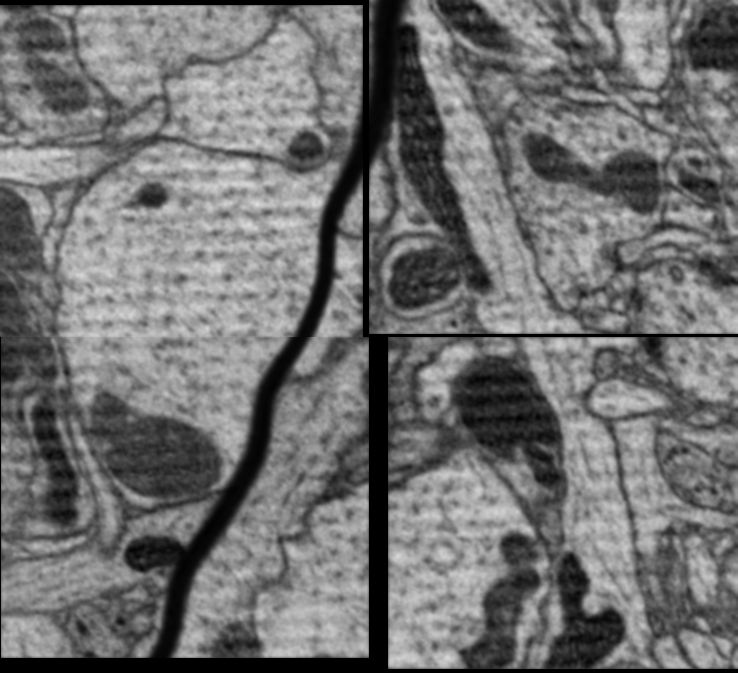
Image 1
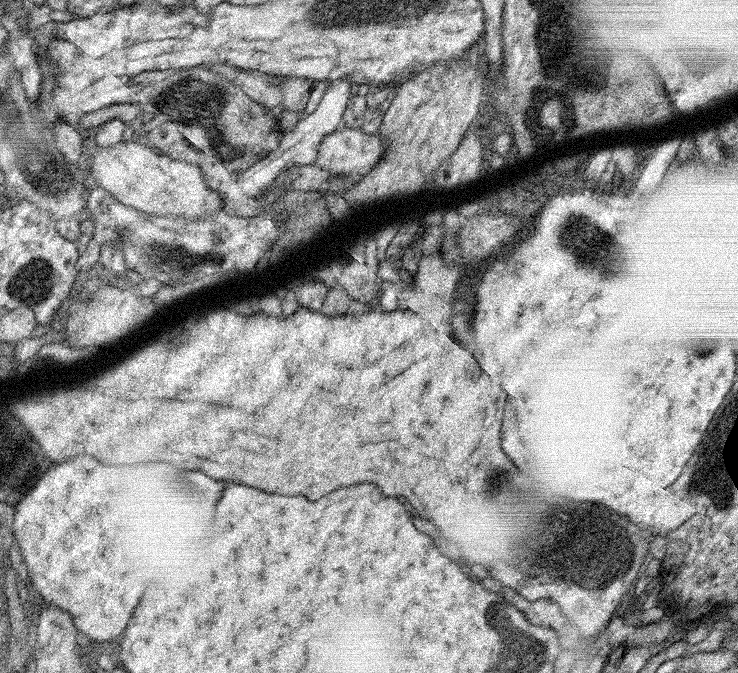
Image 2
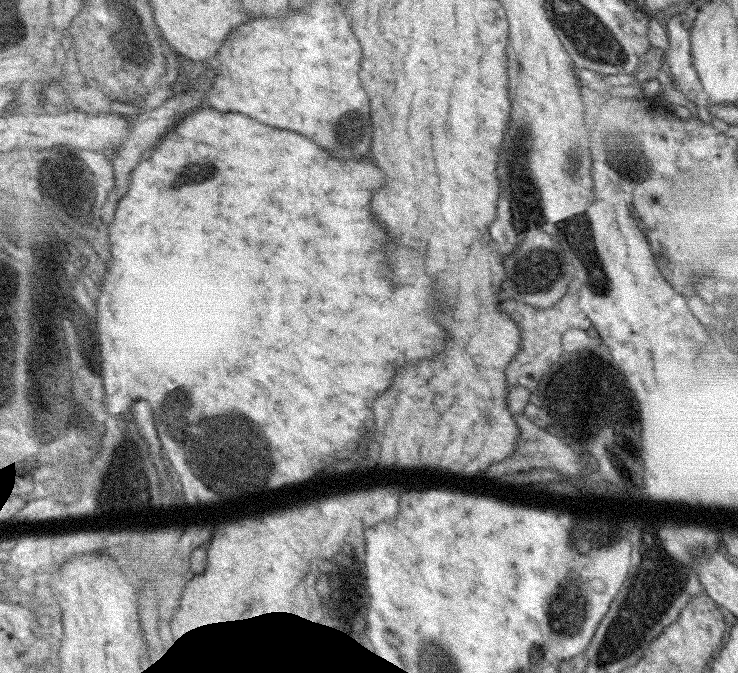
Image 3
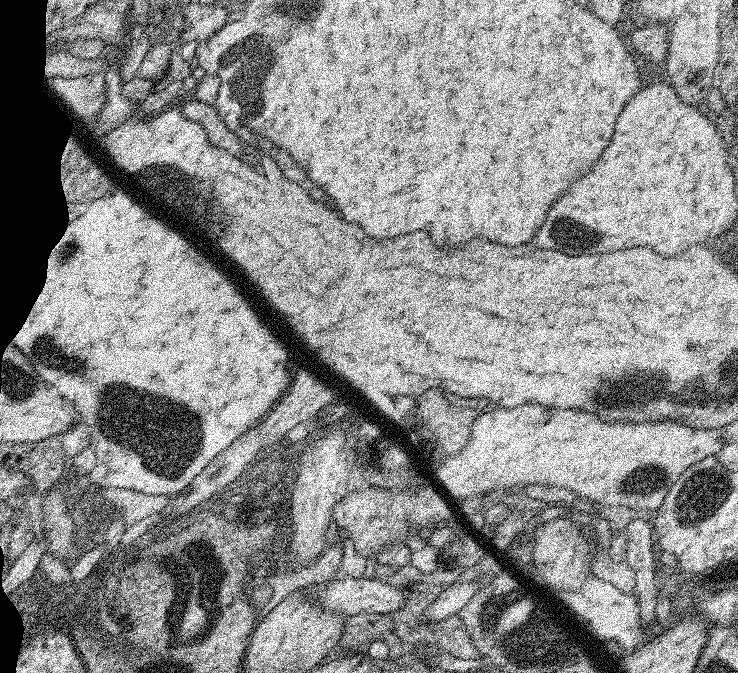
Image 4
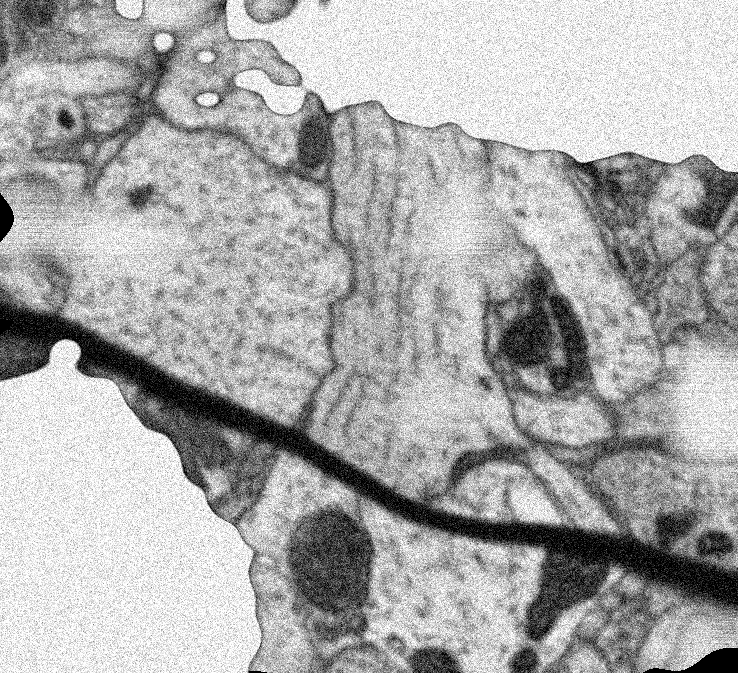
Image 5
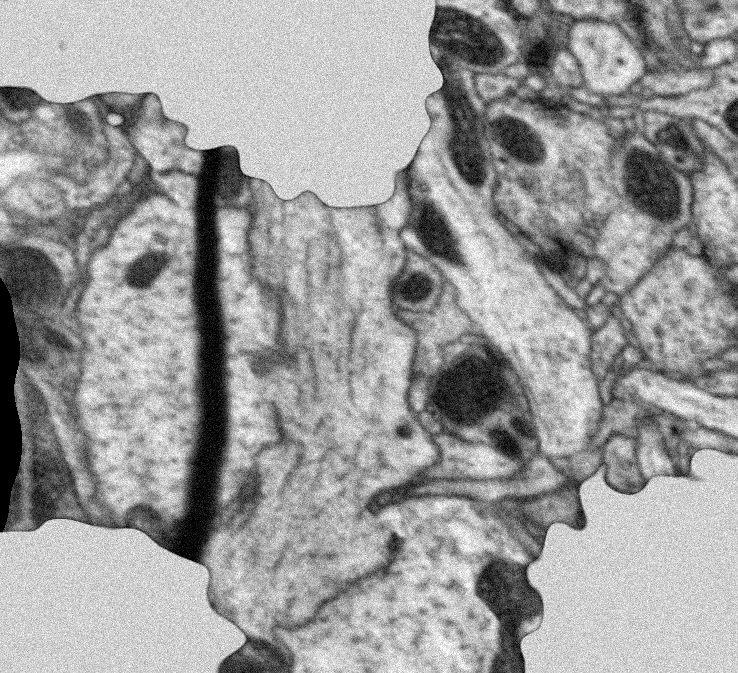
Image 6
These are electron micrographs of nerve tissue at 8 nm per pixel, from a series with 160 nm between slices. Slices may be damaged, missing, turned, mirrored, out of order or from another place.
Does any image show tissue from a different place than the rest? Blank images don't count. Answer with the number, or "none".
none

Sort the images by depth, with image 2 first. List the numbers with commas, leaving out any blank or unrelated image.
2, 4, 5, 6, 3, 1

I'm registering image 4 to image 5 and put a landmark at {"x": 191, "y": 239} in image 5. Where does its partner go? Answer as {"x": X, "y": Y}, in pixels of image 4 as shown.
{"x": 515, "y": 115}

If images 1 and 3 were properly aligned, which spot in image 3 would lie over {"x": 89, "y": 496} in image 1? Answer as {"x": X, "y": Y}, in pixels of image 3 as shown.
{"x": 169, "y": 489}

